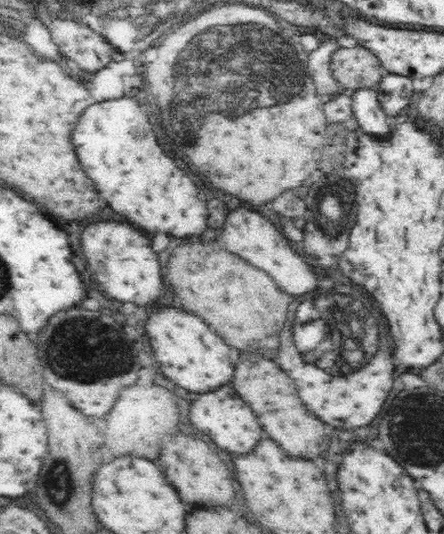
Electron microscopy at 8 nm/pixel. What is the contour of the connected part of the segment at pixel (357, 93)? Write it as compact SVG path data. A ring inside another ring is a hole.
M358 88L348 92L352 99L352 112L359 127L368 134L384 136L390 128L389 116L382 110L375 88Z

